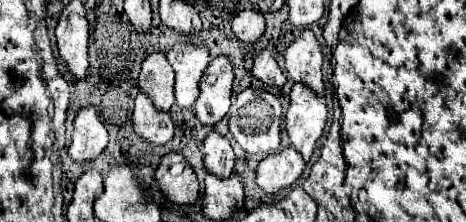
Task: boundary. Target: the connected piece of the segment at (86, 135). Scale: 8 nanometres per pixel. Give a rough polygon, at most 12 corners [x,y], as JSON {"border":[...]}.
{"border":[[95,106],[75,116],[69,156],[93,160],[107,146],[107,130]]}

